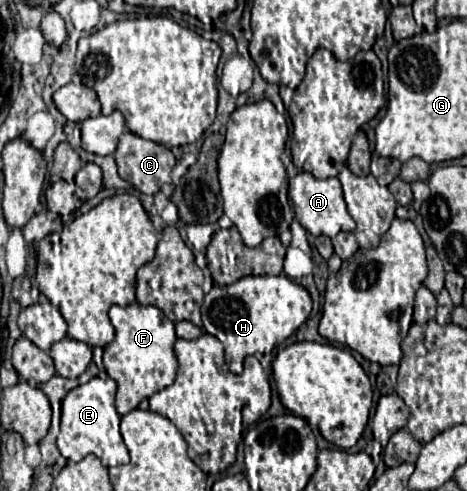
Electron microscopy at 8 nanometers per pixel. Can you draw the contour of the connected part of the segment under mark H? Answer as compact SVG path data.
M250 275L238 279L232 285L214 285L212 291L204 297L202 323L206 333L222 341L230 371L240 373L244 357L270 353L308 319L310 311L310 293L286 275Z

